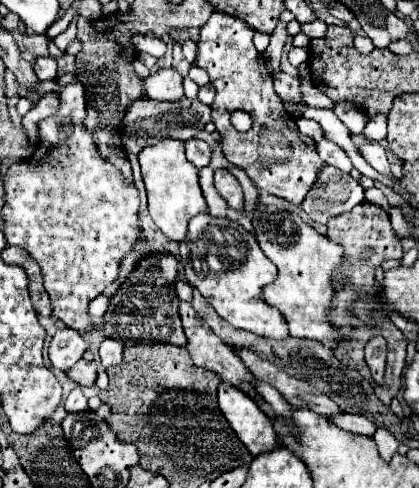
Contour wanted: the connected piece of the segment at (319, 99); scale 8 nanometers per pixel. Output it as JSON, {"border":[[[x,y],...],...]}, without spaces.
{"border":[[[299,78],[299,88],[301,88],[303,100],[309,106],[315,106],[315,108],[331,108],[333,106],[333,102],[323,92],[319,92],[307,78]]]}

